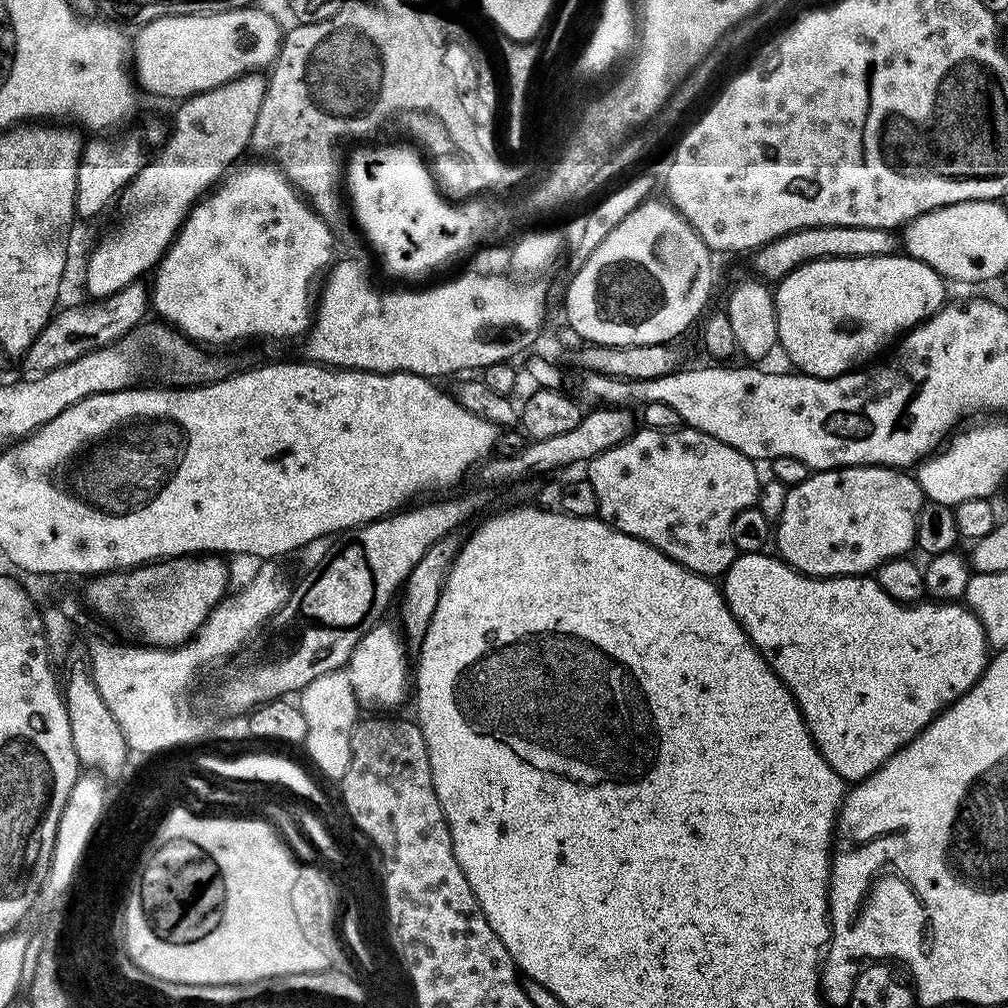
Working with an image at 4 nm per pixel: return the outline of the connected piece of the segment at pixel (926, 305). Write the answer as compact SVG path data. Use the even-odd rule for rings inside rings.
M907 254L815 260L803 264L786 274L774 288L779 347L784 348L785 354L797 364L795 367L803 375L819 376L822 380L840 376L843 372L853 371L854 366L871 361L901 334L944 307L944 287L944 277L926 262Z

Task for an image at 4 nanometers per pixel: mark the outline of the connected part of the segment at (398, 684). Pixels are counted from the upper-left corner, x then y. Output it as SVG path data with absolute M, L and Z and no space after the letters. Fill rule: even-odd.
M381 622L360 639L346 665L348 681L354 690L357 703L374 704L390 708L398 705L406 696L410 686L410 668L406 660L406 649L401 633L392 625Z

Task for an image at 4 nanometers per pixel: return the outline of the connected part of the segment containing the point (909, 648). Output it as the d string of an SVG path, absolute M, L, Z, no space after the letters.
M767 551L746 552L737 555L736 561L730 565L722 577L722 591L728 609L742 626L742 630L752 640L752 645L762 654L762 658L774 670L776 677L790 690L790 694L800 707L800 713L808 723L808 732L818 746L822 758L846 782L865 780L874 770L881 768L899 748L910 743L918 733L929 724L935 716L939 716L948 705L953 704L958 697L966 694L980 680L990 659L990 645L984 637L984 627L980 619L972 613L972 609L960 602L937 603L917 602L900 604L871 575L863 576L806 576L784 563L775 555L768 556Z

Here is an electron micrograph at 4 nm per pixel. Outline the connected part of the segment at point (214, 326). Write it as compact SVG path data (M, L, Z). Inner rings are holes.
M256 162L260 164L248 164L245 168L237 167L217 187L207 193L188 213L184 225L177 232L175 240L164 253L160 263L154 269L156 281L150 284L150 304L160 316L161 321L167 322L180 335L201 345L208 344L236 344L239 340L292 340L295 336L303 337L311 329L314 319L314 296L312 300L312 279L320 276L328 268L328 263L334 260L334 241L332 231L326 226L321 216L317 216L308 201L293 188L285 179L280 170L268 162Z

